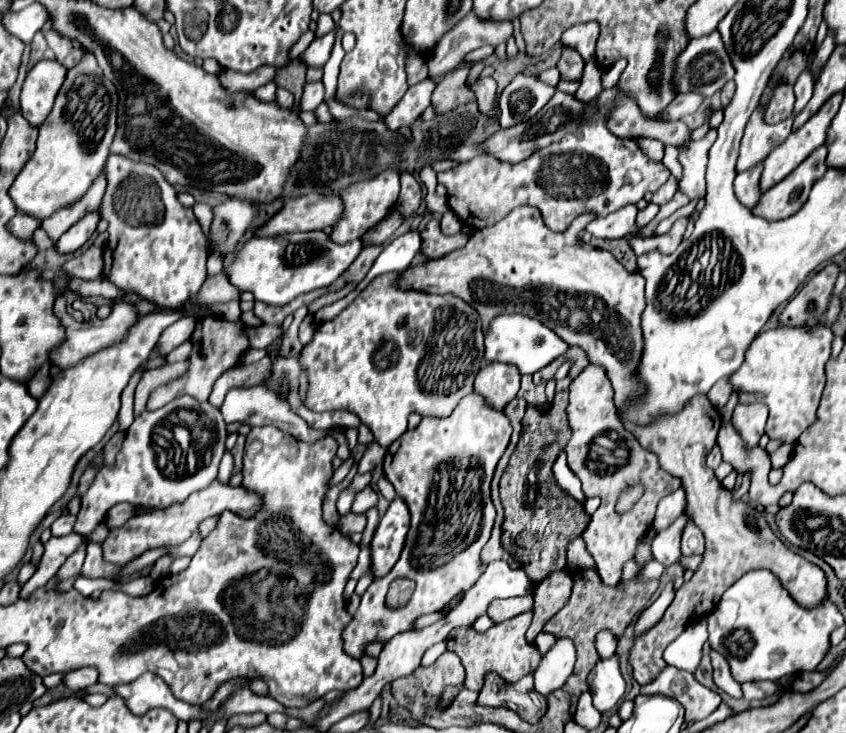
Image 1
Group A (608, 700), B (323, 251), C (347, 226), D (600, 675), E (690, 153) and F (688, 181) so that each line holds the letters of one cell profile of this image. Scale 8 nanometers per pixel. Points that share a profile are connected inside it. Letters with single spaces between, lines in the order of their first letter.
A D
B
C
E F

